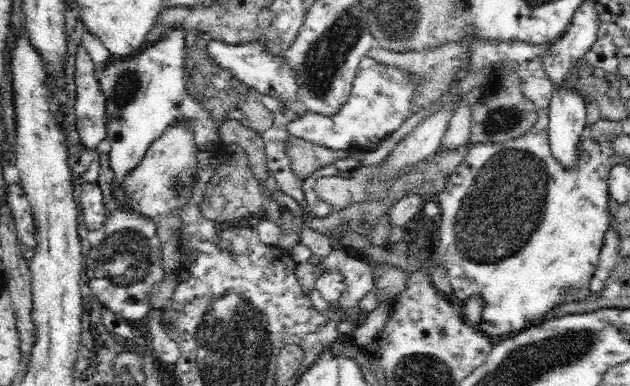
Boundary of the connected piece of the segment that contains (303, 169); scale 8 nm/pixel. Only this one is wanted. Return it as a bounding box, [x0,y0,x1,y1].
[286,136,350,179]

